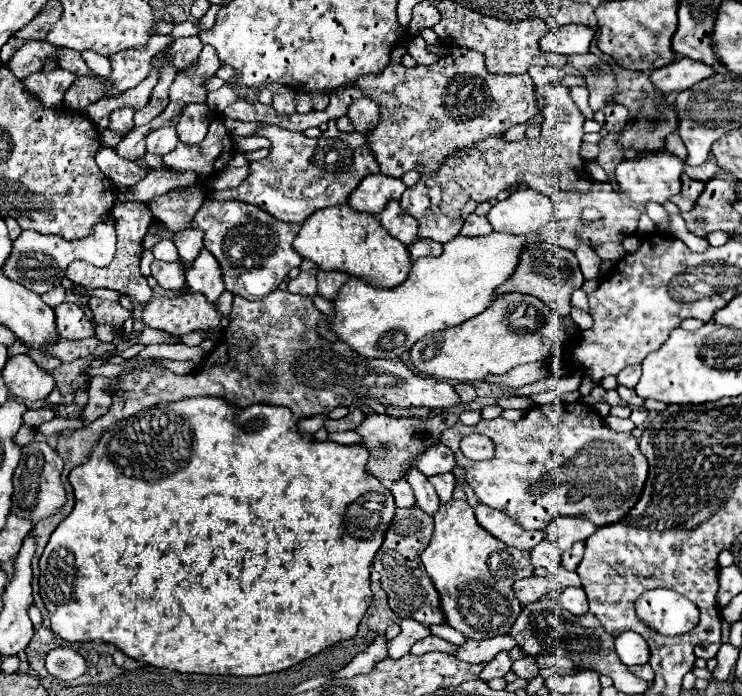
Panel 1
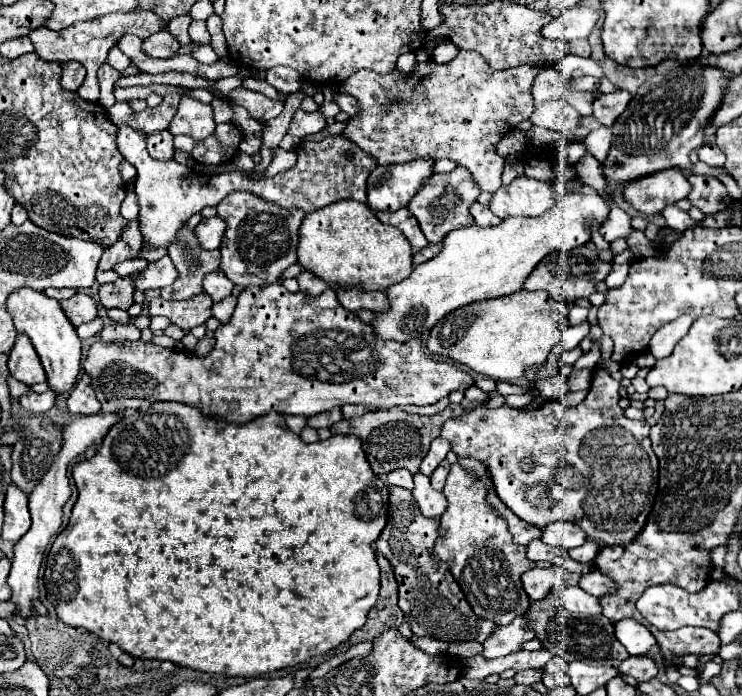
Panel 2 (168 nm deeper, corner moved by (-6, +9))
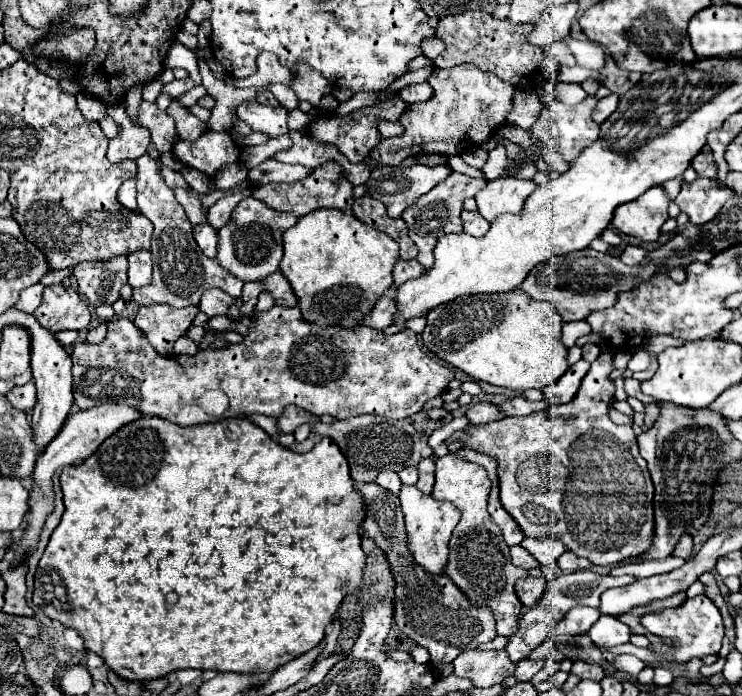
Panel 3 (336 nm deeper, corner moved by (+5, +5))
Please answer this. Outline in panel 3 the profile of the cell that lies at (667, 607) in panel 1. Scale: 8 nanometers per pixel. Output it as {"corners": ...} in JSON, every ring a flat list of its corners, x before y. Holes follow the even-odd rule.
{"corners":[[698,595,694,599,686,599,680,607,668,609,668,611,656,611,648,613,642,617,642,625,652,631,658,637,670,639,672,647,672,661,674,663,686,663,694,657,704,657,720,651,720,643,724,637,724,625,722,625,722,615,718,607,706,597]]}

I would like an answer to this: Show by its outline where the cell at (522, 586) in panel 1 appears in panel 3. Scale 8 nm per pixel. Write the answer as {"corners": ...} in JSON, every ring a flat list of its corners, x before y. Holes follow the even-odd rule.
{"corners":[[526,577,526,579,516,581,516,595,528,607,536,605,544,597,544,591,546,591,546,579,544,577]]}

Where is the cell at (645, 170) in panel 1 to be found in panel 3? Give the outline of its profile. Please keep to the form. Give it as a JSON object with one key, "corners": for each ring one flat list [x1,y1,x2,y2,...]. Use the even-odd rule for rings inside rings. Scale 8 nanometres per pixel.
{"corners":[[652,187,648,189,644,195,640,195,638,199,634,199,632,203,624,203,624,207,618,207,614,211,614,219,612,219,612,225,614,225,614,231,618,233,624,233,628,237,636,237,636,239,642,239,646,243,652,243,660,237,662,233,662,225,664,221,668,219,668,195,662,187]]}

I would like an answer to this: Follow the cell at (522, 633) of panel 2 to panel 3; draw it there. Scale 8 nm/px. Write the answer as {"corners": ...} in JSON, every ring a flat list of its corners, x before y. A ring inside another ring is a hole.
{"corners":[[608,567,606,569,596,569,596,571,576,571,576,573,570,573,570,575,560,575,556,577,554,581,548,583,548,589,546,589,546,595,542,597,542,601,534,607,534,609,528,609,522,617,520,617,520,627,518,631,508,639,508,645,506,645,506,651,510,655,510,659,514,663,526,659,530,655,532,649,536,649,548,635,548,631,552,627,556,627,556,623,560,623,560,619,564,619,564,615,576,607,576,605,588,605,588,607,596,607,598,609,598,603,600,603,600,595,610,589,610,587,622,587,622,585,630,585,634,581,634,577,630,575,624,575,624,577,610,577,608,575]]}

